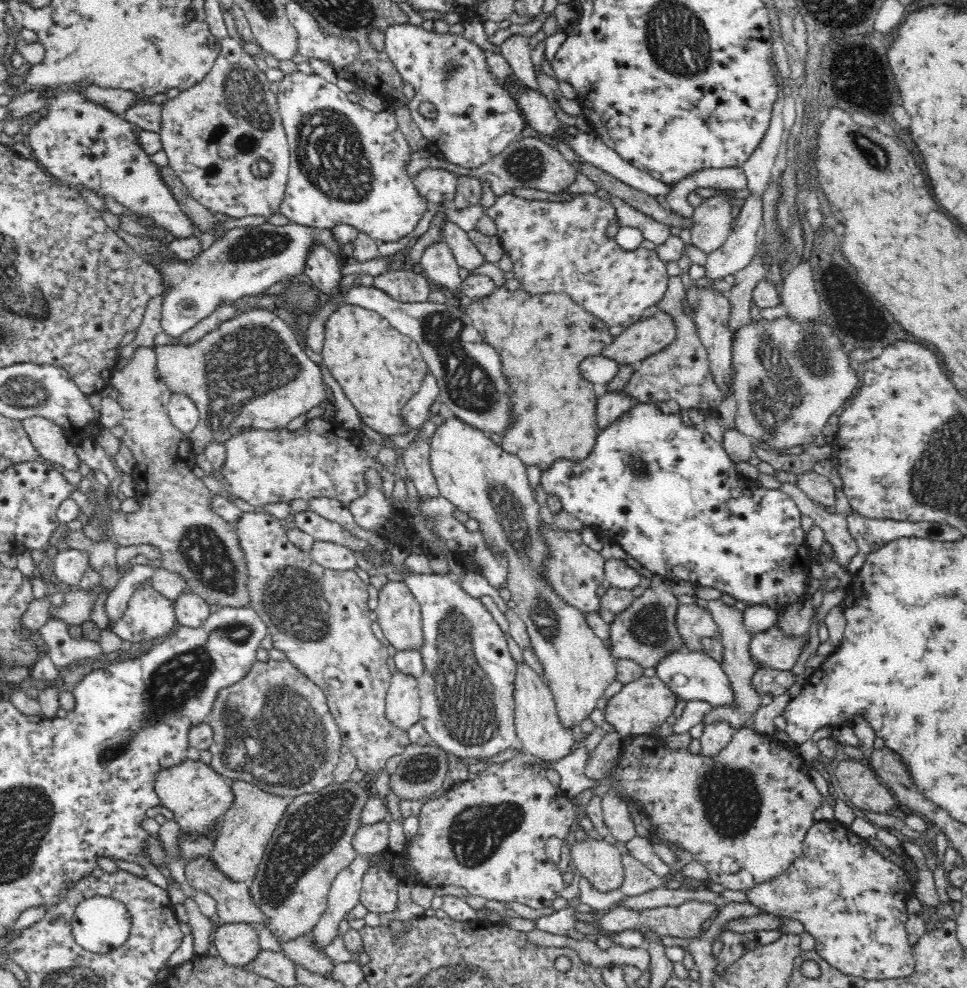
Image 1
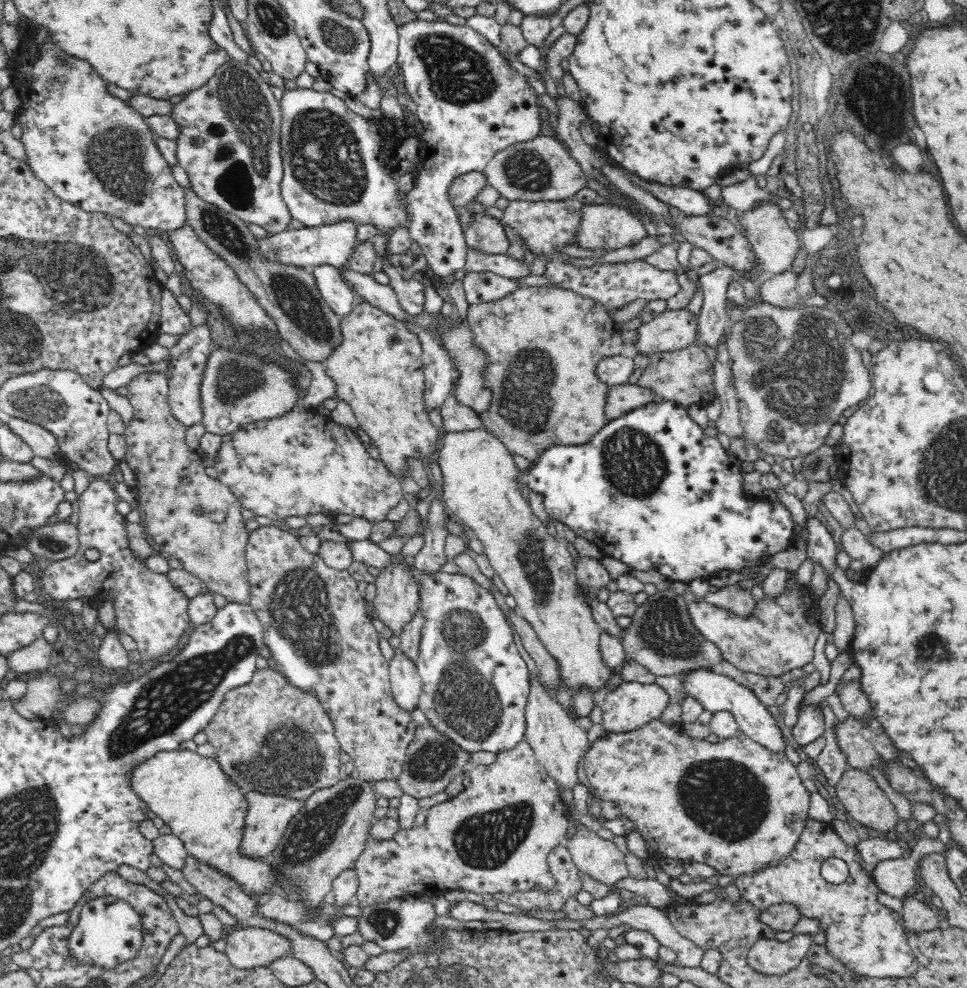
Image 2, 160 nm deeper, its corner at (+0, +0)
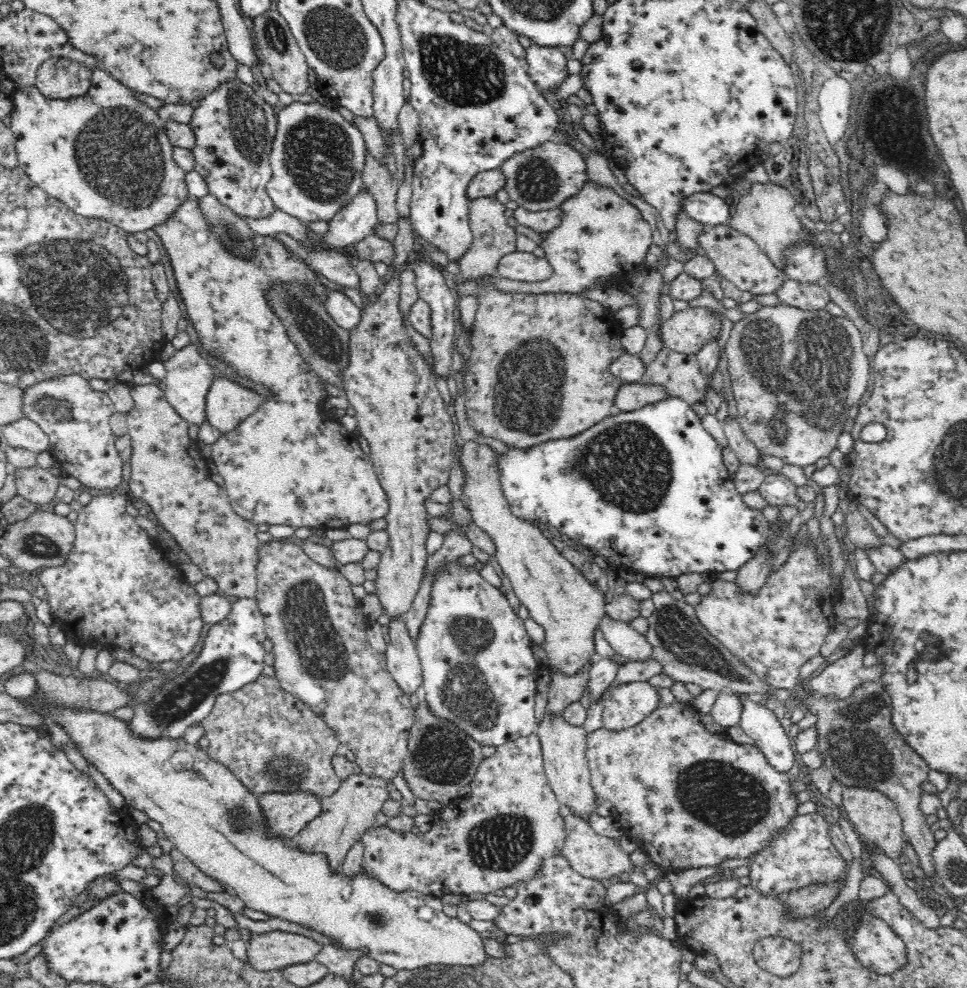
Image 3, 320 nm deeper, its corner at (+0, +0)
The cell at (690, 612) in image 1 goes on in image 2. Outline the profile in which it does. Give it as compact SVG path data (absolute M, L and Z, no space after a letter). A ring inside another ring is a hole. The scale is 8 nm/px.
M788 571L784 591L779 596L764 596L758 599L754 610L748 616L738 616L731 610L702 600L687 604L691 626L696 626L702 637L710 640L727 662L743 672L764 677L781 677L812 663L814 646L822 631L817 611L809 610L805 598L808 597L808 584L799 583L794 571Z

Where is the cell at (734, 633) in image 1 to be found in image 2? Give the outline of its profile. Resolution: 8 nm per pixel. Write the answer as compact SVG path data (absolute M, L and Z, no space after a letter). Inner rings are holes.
M736 584L719 588L716 592L708 592L698 598L705 603L717 604L720 608L731 610L738 616L748 616L754 610L756 600L751 593L751 589Z

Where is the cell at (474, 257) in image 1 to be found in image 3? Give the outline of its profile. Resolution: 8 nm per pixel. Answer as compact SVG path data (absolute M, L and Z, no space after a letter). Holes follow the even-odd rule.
M516 251L500 259L497 274L518 282L544 282L551 278L552 266L544 257Z

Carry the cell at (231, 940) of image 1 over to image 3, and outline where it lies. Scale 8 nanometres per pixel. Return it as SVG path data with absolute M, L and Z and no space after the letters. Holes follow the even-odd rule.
M272 931L252 935L248 945L248 962L262 971L282 970L287 966L312 962L323 945L307 936Z

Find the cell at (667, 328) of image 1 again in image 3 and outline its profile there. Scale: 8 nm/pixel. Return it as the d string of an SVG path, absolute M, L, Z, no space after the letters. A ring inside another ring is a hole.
M689 307L682 311L675 311L669 320L661 324L661 339L664 347L685 354L695 355L710 341L718 341L722 332L722 313L710 307Z

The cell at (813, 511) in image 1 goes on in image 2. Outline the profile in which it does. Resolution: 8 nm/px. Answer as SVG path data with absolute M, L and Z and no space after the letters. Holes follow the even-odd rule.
M848 529L842 534L842 546L853 560L859 560L864 570L871 570L885 557L886 552L869 541L859 529Z

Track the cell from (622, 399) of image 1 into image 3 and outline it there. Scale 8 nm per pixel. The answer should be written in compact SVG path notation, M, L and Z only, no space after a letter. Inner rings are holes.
M640 382L624 383L615 396L615 411L638 410L643 406L666 400L669 396L670 394L662 385Z

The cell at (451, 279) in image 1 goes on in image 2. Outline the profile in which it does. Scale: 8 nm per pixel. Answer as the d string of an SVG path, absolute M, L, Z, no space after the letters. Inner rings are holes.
M416 16L414 20L400 24L398 27L398 34L399 55L397 58L397 65L404 75L407 96L412 102L417 104L417 118L422 123L420 129L420 141L423 146L423 153L420 167L414 173L414 190L407 196L407 227L410 231L409 235L411 238L416 240L420 245L420 248L422 248L421 255L426 258L427 264L434 270L434 272L437 272L441 277L444 277L456 270L464 270L465 260L467 259L467 250L469 247L465 239L464 227L462 227L462 223L460 223L459 209L452 205L452 201L450 201L450 188L452 188L452 184L454 184L460 176L464 176L468 174L468 172L483 172L486 169L486 166L490 163L490 160L492 160L498 152L502 152L502 150L506 150L506 148L510 148L510 146L514 146L514 144L530 142L530 140L534 140L537 136L542 135L542 130L544 130L544 122L542 121L542 114L540 113L542 104L539 101L538 93L536 93L532 85L528 82L528 78L521 75L517 69L512 67L508 56L503 56L500 51L486 39L486 37L472 29L472 27L469 27L467 24L463 26L454 25L448 23L448 21L429 21L420 19Z

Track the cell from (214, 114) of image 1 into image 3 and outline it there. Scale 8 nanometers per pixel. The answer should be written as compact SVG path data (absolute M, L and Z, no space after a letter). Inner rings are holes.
M236 76L235 82L222 83L217 91L202 99L191 120L196 137L191 151L196 160L195 171L206 181L211 195L242 217L265 218L277 210L266 191L272 179L269 157L277 130L272 108L258 91Z

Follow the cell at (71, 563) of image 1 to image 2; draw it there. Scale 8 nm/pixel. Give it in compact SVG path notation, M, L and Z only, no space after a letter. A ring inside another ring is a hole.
M94 480L86 488L85 492L78 496L79 521L78 529L79 548L71 559L52 561L42 566L38 572L41 584L49 596L57 601L80 599L84 602L94 602L99 606L108 597L113 602L116 628L132 637L138 644L138 653L143 662L152 661L174 650L180 644L182 638L192 628L192 619L188 614L188 598L178 587L171 582L167 574L158 574L149 570L146 559L139 559L130 549L128 531L126 530L126 516L118 513L116 505L120 497L112 486L106 481ZM86 550L98 550L100 558L95 562L89 562L84 555Z

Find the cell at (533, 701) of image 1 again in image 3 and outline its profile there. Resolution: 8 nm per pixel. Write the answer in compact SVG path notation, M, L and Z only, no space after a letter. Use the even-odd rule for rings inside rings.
M546 713L542 723L538 726L536 733L540 737L542 745L544 771L556 798L560 801L560 804L564 804L564 806L570 808L572 814L576 815L576 817L589 820L589 817L592 814L596 814L595 808L597 796L595 795L591 783L592 773L590 773L590 766L586 758L587 732L583 727L570 725L568 722L564 721L562 717L550 717L550 715Z

